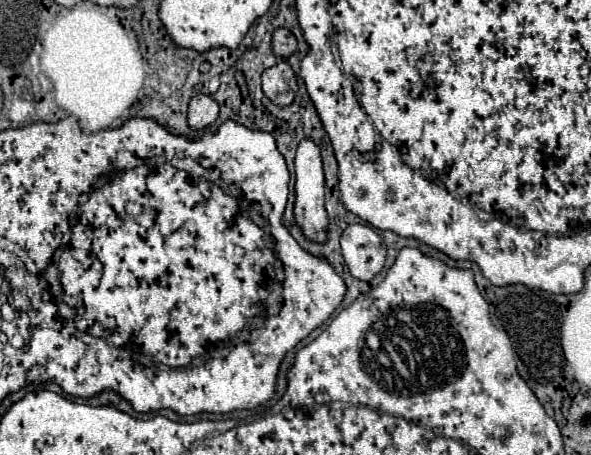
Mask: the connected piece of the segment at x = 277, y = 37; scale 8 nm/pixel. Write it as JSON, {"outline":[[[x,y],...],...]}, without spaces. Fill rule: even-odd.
{"outline":[[[283,27],[273,33],[271,43],[273,43],[273,53],[281,59],[287,59],[297,49],[297,41],[295,41],[293,33],[289,29],[283,29]]]}

